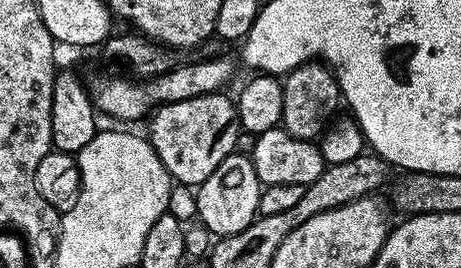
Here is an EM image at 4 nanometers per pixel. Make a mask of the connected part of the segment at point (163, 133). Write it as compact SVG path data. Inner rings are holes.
M222 91L207 92L204 96L162 104L154 109L149 139L172 181L183 186L201 185L226 156L236 151L235 143L241 137L239 110L232 97L230 100L223 95Z

